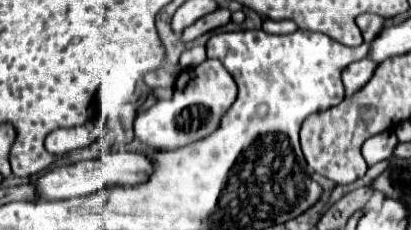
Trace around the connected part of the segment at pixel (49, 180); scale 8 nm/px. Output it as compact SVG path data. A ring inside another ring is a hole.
M107 152L93 160L81 160L75 164L59 166L43 176L39 176L33 186L39 200L67 200L77 196L93 194L105 186L117 186L117 184L141 184L151 174L151 162L137 152Z

